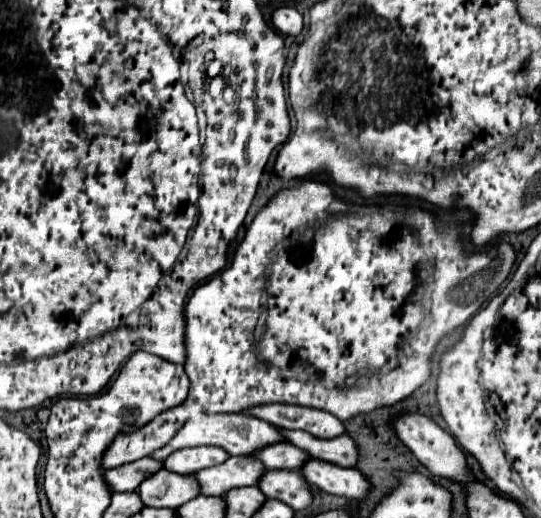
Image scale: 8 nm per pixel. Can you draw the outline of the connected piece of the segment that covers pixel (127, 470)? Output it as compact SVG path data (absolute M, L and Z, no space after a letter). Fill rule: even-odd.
M143 457L139 461L127 463L123 467L103 471L103 479L111 487L111 491L135 491L139 487L139 483L145 479L145 475L151 475L161 467L163 467L161 461Z

